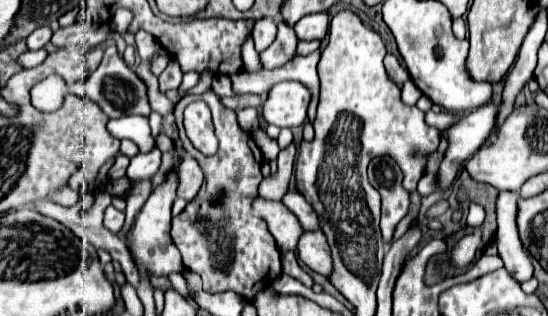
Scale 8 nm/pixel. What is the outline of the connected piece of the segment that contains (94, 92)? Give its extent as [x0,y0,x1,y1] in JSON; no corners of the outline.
[75,46,151,118]

